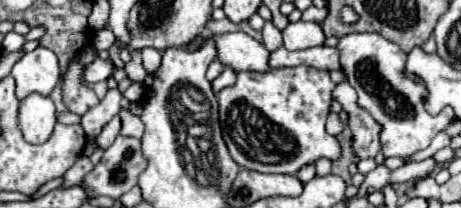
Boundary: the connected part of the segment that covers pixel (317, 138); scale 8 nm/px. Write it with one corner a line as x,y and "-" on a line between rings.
310,66
276,68
272,70
272,80
264,80
264,74
258,72
238,72
236,84
218,92
222,134
232,158
240,164
240,168
256,172
274,172
274,174
296,174
304,164
316,162
322,156
336,160
340,156
340,144
334,136
326,134
324,130
334,88
336,84
330,80
328,72
314,70

